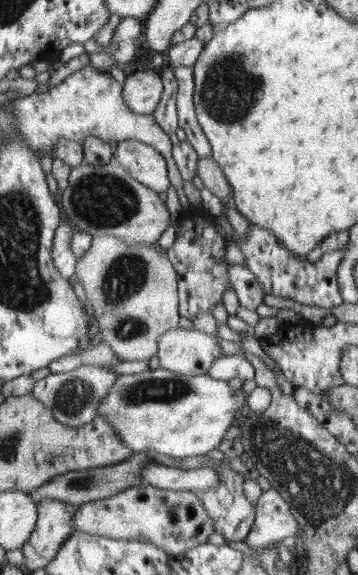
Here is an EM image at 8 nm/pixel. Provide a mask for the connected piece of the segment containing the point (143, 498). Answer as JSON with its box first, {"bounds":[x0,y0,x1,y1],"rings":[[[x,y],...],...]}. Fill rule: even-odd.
{"bounds":[73,483,215,555],"rings":[[[144,483],[127,487],[127,489],[107,498],[78,505],[77,513],[73,513],[73,535],[77,532],[87,532],[87,534],[112,537],[117,540],[143,538],[143,540],[149,540],[151,544],[155,544],[157,548],[161,548],[161,550],[173,555],[179,555],[207,542],[208,536],[215,530],[213,520],[209,518],[209,512],[201,504],[200,497],[197,496],[196,492],[161,489]]]}

